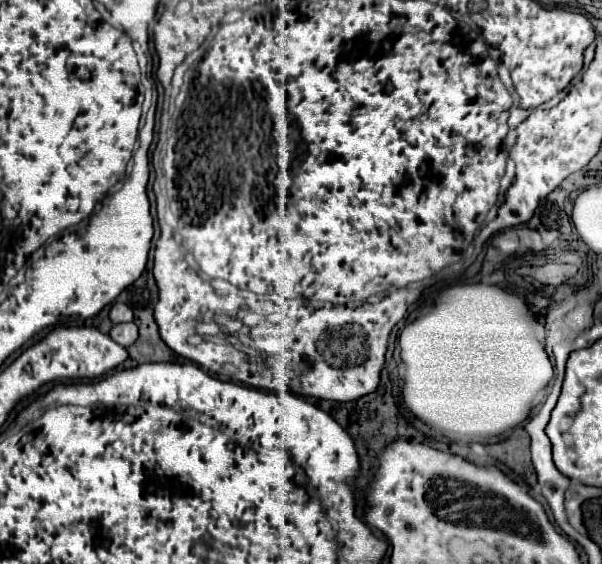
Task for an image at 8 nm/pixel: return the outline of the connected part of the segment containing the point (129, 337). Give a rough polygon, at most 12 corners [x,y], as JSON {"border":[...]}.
{"border":[[118,323],[110,335],[118,345],[128,347],[138,337],[134,323]]}

